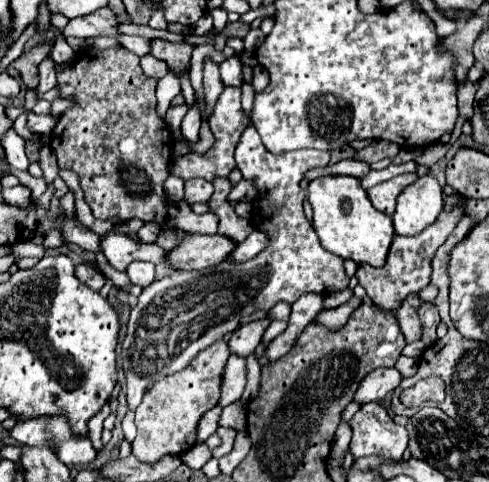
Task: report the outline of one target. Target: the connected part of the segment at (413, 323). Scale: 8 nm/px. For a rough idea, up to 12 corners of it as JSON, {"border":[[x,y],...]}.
{"border":[[409,294],[397,308],[407,342],[421,338],[421,298]]}

